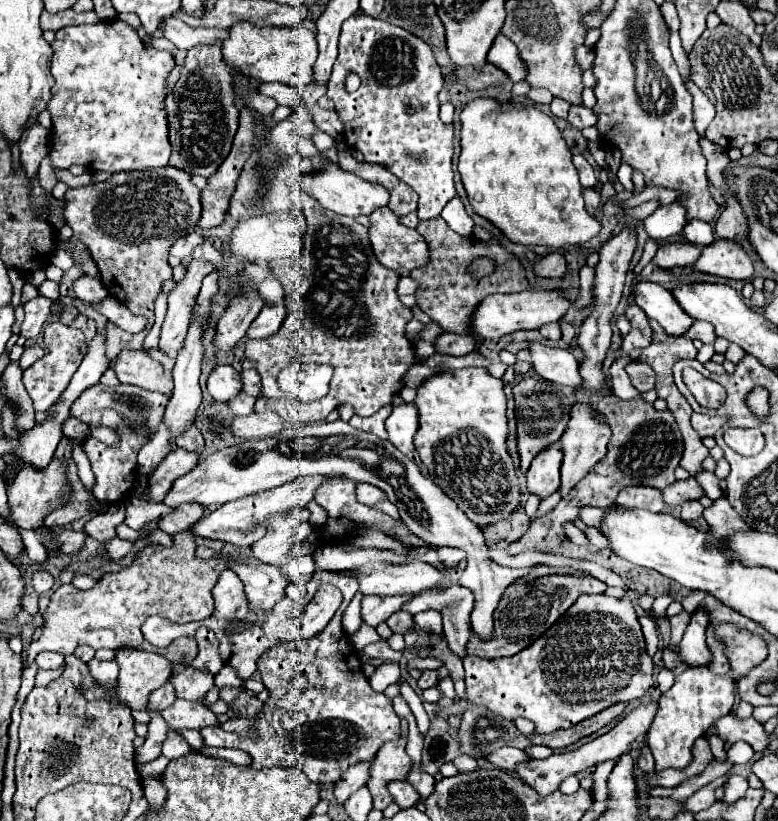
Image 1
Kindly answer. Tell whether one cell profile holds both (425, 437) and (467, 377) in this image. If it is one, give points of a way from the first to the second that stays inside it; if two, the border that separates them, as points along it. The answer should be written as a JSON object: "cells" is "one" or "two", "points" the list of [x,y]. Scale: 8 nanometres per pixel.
{"cells":"one","points":[[451,412]]}

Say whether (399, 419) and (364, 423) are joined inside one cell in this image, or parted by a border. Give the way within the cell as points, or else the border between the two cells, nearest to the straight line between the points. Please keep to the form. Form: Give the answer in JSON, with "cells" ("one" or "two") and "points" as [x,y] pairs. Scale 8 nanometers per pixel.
{"cells":"two","points":[[388,440],[388,433],[385,423],[386,420],[389,418],[389,415],[391,415],[393,407]]}

